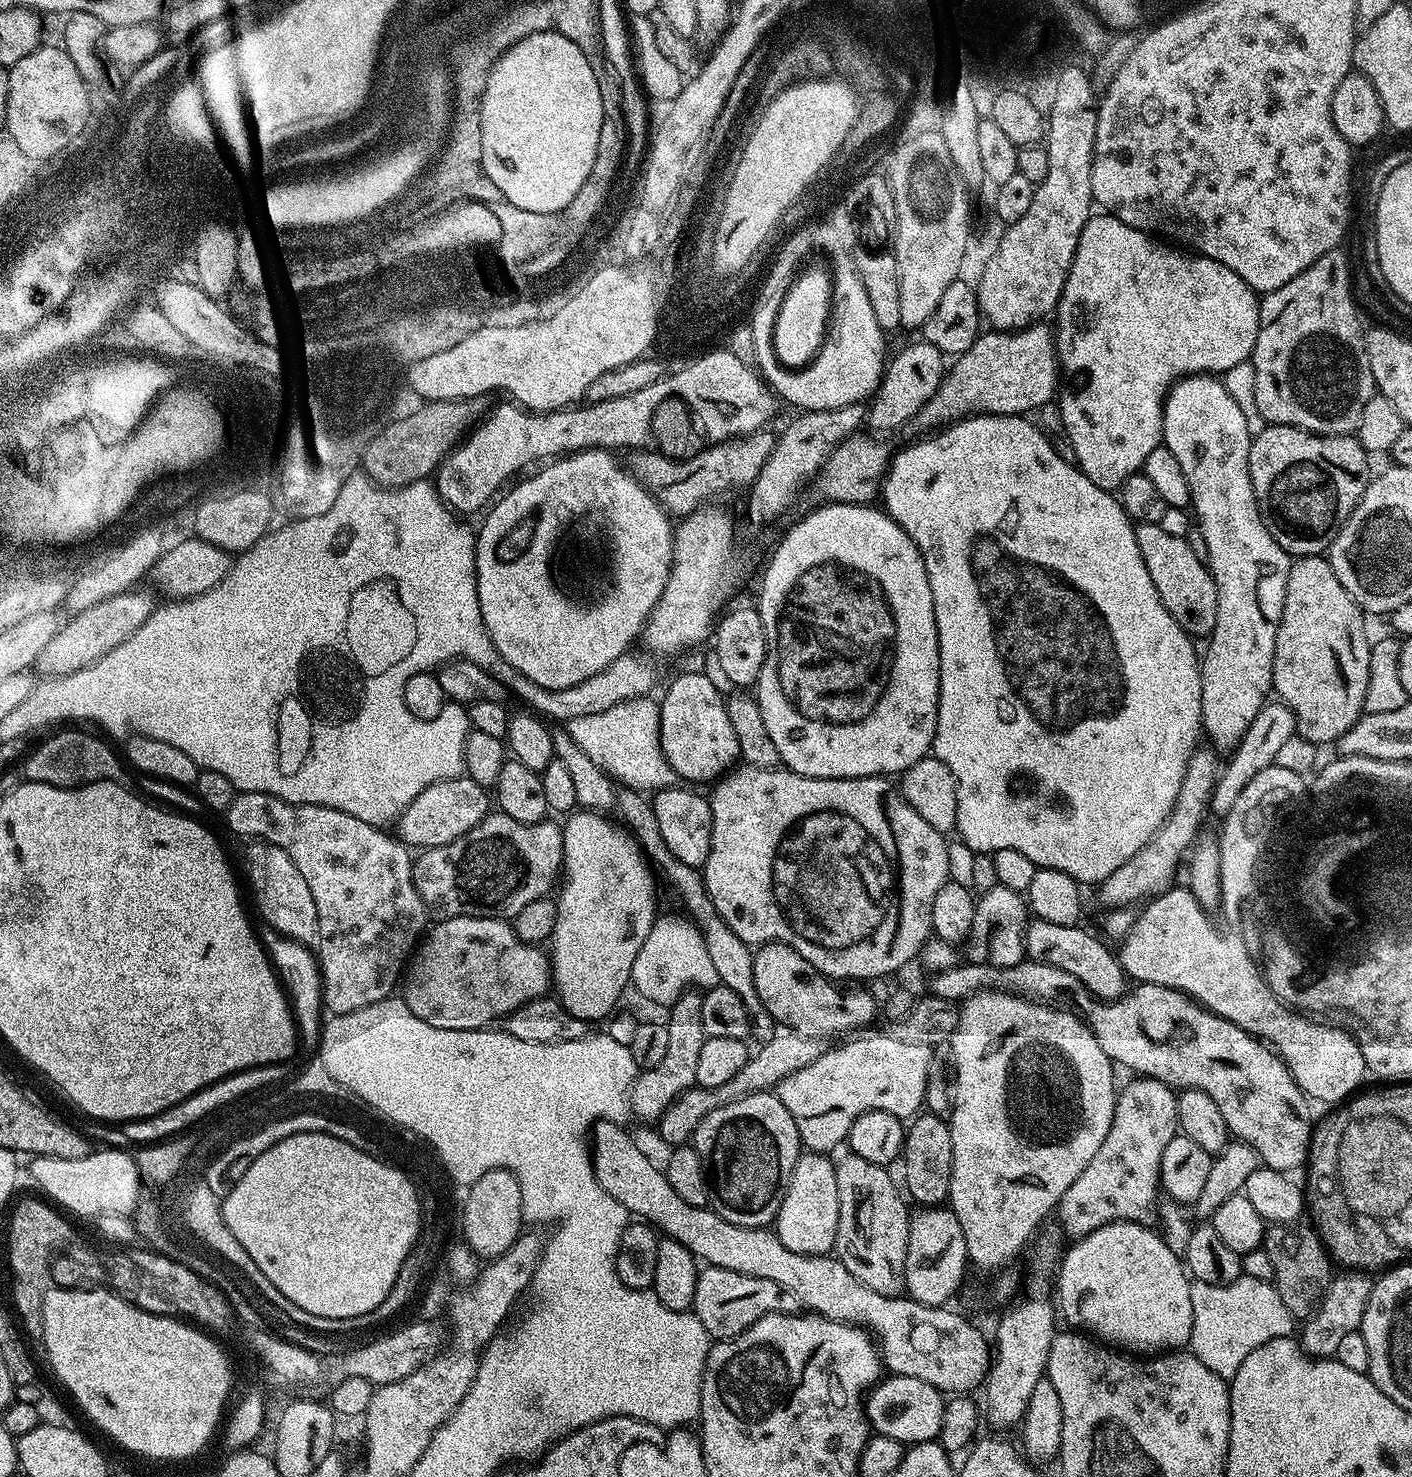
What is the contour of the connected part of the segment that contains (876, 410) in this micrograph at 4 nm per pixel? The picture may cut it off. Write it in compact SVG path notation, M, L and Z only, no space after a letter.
M922 338L917 344L908 344L896 357L887 361L880 385L870 397L870 407L867 409L866 424L873 433L896 432L903 424L911 425L916 419L918 410L934 398L938 386L944 381L946 357L938 350L938 346L930 346Z

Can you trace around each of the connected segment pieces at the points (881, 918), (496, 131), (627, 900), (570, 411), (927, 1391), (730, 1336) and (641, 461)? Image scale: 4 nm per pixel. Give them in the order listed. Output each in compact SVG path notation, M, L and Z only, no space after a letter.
M744 764L736 766L727 774L715 781L716 788L710 795L708 805L712 811L712 829L710 830L710 854L706 858L702 869L705 890L709 894L710 902L714 904L714 910L721 916L722 921L749 946L759 946L761 944L785 944L794 950L798 950L798 954L802 954L802 958L806 958L806 962L810 962L810 966L814 966L822 975L831 978L836 982L844 982L840 980L876 980L879 976L888 976L891 972L899 970L903 964L908 964L912 959L919 957L924 951L924 945L928 943L933 935L932 930L932 911L934 910L934 897L938 894L941 886L949 883L948 878L948 840L945 833L934 830L934 826L930 826L930 822L926 822L926 818L922 818L922 814L918 814L918 810L914 810L907 804L903 796L900 794L899 787L891 779L882 776L863 776L862 778L854 778L853 780L823 780L822 778L810 778L809 776L800 776L796 772L790 772L783 766L775 768L759 768L753 764Z
M554 31L536 32L517 42L497 64L493 66L489 74L489 81L486 82L486 90L481 100L481 134L482 134L482 156L481 165L485 174L494 182L495 186L502 192L504 197L514 206L531 212L554 212L561 211L580 190L586 178L590 176L591 166L594 165L594 158L597 147L602 141L599 138L599 130L606 125L604 111L602 110L602 99L598 90L598 81L594 78L594 72L590 68L590 62L582 54L578 44L570 38L566 38Z
M576 810L563 821L564 862L560 896L555 897L556 917L550 937L551 983L554 996L574 1018L587 1022L603 1021L617 1011L616 1003L629 987L634 958L642 950L642 942L650 934L658 919L656 912L656 880L650 863L638 841L623 823L607 815L587 810Z
M655 384L646 386L646 390L615 396L597 404L588 402L583 406L557 408L554 412L535 413L512 402L500 404L497 408L495 405L436 469L436 493L457 514L476 512L505 487L504 480L511 481L515 472L522 471L535 460L548 462L586 448L643 449L648 440L651 410L665 399L662 389L660 384Z
M888 1374L869 1391L864 1401L864 1413L868 1415L868 1423L875 1435L894 1438L911 1446L939 1437L944 1401L939 1390L926 1382L918 1382L918 1378Z
M704 1266L699 1269L691 1311L696 1313L698 1322L706 1326L713 1341L733 1340L754 1322L758 1322L758 1318L787 1309L787 1304L790 1304L789 1297L766 1278L754 1278L734 1270Z
M761 430L751 432L749 436L713 443L713 448L705 447L684 460L667 460L655 450L640 450L633 455L636 457L630 468L636 479L659 500L665 510L673 517L683 518L697 508L705 507L711 496L724 496L735 488L750 489L775 450L776 442L775 435Z

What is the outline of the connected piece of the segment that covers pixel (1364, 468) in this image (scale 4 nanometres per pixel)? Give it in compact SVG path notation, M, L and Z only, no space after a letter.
M1268 424L1252 436L1248 451L1250 482L1254 490L1256 505L1260 511L1266 530L1288 552L1289 557L1319 556L1331 548L1338 530L1350 518L1358 506L1370 479L1368 472L1369 453L1365 452L1355 435L1316 436L1304 428L1285 424Z

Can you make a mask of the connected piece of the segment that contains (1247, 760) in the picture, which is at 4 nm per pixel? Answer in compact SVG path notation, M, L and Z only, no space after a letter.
M1279 702L1265 703L1264 707L1258 710L1250 730L1240 739L1236 745L1232 756L1223 765L1222 771L1217 779L1214 790L1212 791L1212 802L1210 805L1211 815L1216 818L1223 816L1234 806L1234 801L1238 799L1238 794L1246 790L1246 785L1250 783L1250 778L1258 774L1258 770L1266 770L1272 764L1276 763L1278 750L1291 738L1296 735L1296 719L1289 708Z

